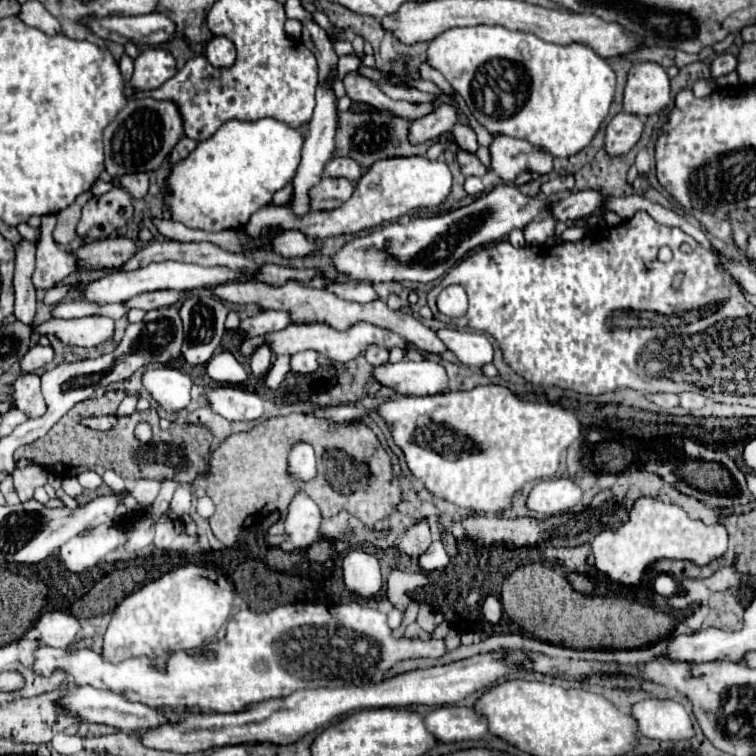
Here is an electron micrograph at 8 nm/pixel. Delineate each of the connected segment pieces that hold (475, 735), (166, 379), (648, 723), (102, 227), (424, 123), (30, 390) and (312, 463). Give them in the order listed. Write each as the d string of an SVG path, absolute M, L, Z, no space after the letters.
M444 706L430 712L424 722L440 742L482 740L488 734L486 718L472 708Z
M158 366L158 368L148 368L144 372L144 388L150 392L150 396L170 414L176 414L180 410L186 410L190 404L190 388L192 380L188 374L168 368L168 366Z
M642 700L632 706L632 716L638 720L638 728L646 738L676 742L694 736L692 716L674 700Z
M112 188L102 196L94 196L82 208L76 234L84 240L102 240L124 228L134 216L132 196L124 188Z
M436 104L436 112L416 120L410 130L408 130L408 138L412 140L412 144L422 144L424 140L434 140L440 134L448 132L456 122L456 110L448 104Z
M22 374L12 384L12 404L28 418L40 418L46 412L46 402L40 390L38 374Z
M298 442L290 456L288 456L288 462L290 462L290 474L298 480L310 480L316 476L316 454L314 454L314 448L306 442Z

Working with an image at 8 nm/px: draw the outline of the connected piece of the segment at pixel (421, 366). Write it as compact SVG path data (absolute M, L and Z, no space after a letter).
M398 362L374 368L374 376L382 386L404 396L436 396L448 392L446 368L438 362Z

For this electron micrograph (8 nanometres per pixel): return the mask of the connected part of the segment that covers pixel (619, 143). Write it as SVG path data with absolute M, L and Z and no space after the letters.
M626 112L616 114L606 126L606 136L604 136L606 154L608 156L628 154L628 150L638 142L642 130L644 130L644 122L638 116Z

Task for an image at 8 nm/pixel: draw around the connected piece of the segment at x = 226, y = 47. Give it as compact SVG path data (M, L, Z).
M214 36L208 44L206 44L206 58L210 60L212 66L216 68L230 68L236 60L236 50L234 44L228 38L222 36Z

